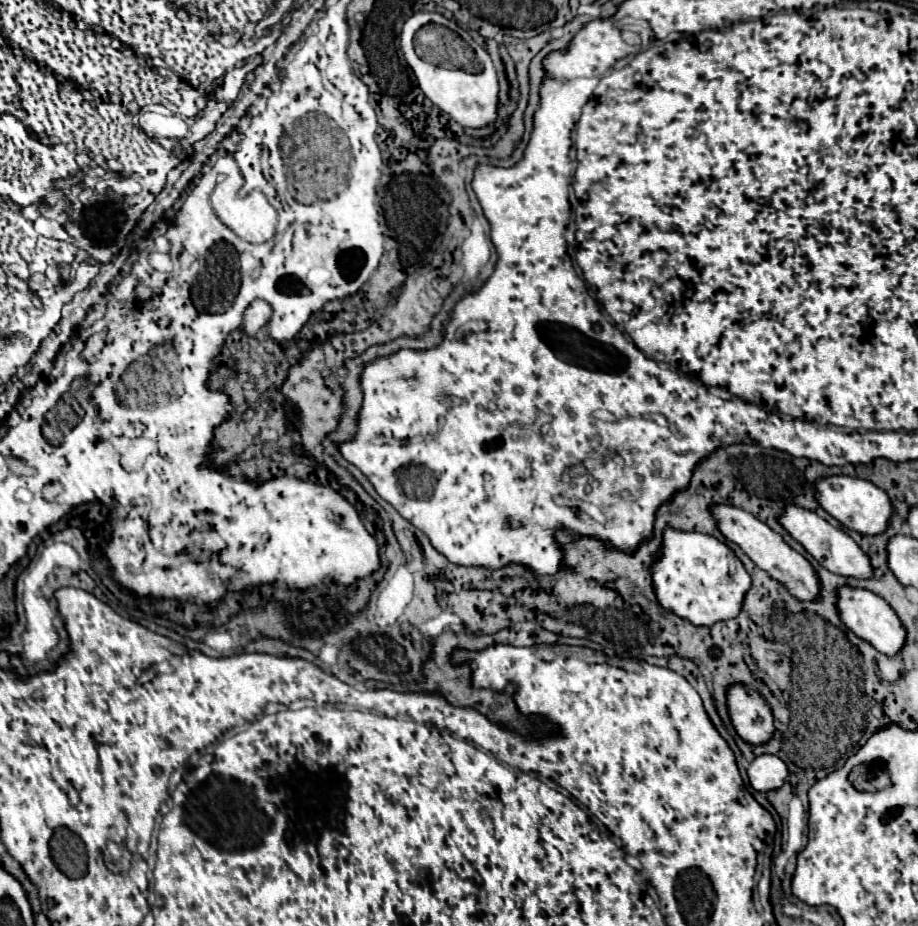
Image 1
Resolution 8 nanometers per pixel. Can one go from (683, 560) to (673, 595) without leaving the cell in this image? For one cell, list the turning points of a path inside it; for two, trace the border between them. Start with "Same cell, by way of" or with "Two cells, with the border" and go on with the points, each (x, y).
Same cell, by way of (681, 578), (673, 584)

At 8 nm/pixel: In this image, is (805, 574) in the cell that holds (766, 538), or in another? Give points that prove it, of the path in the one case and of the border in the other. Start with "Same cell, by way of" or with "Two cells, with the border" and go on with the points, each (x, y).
Same cell, by way of (784, 556)

